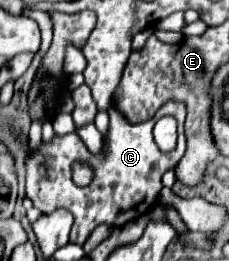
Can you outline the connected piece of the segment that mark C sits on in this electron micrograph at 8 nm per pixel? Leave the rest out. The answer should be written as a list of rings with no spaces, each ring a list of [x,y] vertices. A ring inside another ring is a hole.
[[[169,101],[167,105],[163,105],[155,113],[153,119],[149,119],[147,123],[139,123],[139,125],[129,123],[115,107],[111,107],[109,109],[109,139],[105,143],[105,153],[101,157],[91,155],[77,133],[55,137],[51,143],[43,143],[37,155],[29,155],[27,197],[45,215],[53,213],[55,209],[71,211],[75,217],[71,243],[77,243],[77,245],[83,245],[89,233],[99,223],[121,227],[123,223],[143,215],[147,207],[155,205],[155,201],[158,201],[159,191],[163,188],[161,180],[163,173],[175,167],[185,153],[183,121],[185,121],[185,105],[175,103],[175,101]],[[165,115],[177,117],[179,139],[177,139],[177,149],[171,153],[161,153],[153,141],[153,125],[157,123],[157,119]],[[113,121],[121,121],[121,125]],[[73,163],[85,163],[93,169],[93,181],[87,187],[79,187],[73,183],[71,179]]]

